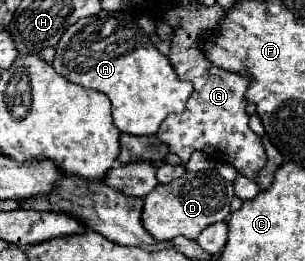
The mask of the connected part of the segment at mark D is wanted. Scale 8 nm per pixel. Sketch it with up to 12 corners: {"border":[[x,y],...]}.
{"border":[[186,172],[144,198],[156,240],[196,240],[228,220],[232,182]]}

